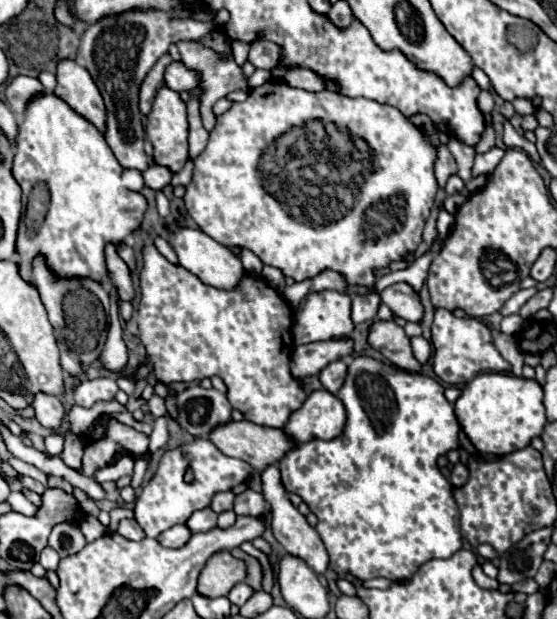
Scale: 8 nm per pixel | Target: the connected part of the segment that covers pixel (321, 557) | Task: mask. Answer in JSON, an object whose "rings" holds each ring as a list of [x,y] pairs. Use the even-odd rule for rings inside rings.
{"rings":[[[276,465],[266,467],[266,471],[262,473],[262,493],[264,493],[264,499],[270,505],[270,513],[272,513],[272,523],[270,525],[272,525],[272,531],[274,531],[274,537],[278,539],[278,543],[282,543],[282,547],[290,555],[302,557],[318,575],[324,575],[326,569],[328,569],[328,553],[324,549],[324,543],[320,539],[320,535],[316,533],[316,529],[308,525],[306,517],[286,499],[282,479],[280,479],[280,471],[278,471]]]}

